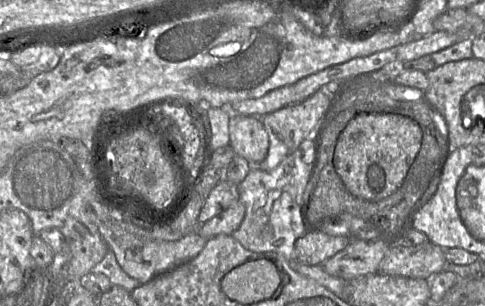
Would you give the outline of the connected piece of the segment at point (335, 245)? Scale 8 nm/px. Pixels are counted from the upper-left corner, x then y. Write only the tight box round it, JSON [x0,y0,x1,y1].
[295,229,350,265]

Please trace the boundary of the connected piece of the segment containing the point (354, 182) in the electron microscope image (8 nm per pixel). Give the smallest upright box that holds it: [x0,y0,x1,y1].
[333,113,438,202]

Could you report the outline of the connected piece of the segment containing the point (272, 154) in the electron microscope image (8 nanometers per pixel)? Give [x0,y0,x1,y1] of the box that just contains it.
[253,82,339,171]

